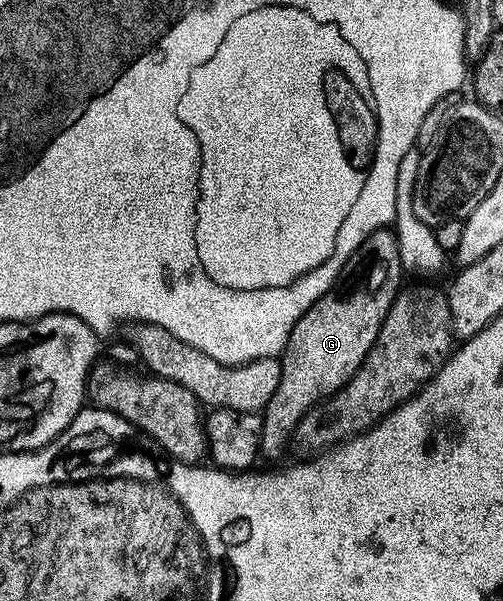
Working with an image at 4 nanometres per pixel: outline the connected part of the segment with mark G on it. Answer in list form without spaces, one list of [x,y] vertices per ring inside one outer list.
[[[383,228],[372,232],[356,248],[356,252],[346,262],[342,270],[342,277],[330,293],[325,294],[292,328],[290,339],[285,350],[280,355],[282,375],[276,392],[268,400],[265,409],[261,411],[264,432],[262,433],[262,454],[265,457],[278,458],[291,445],[293,432],[300,424],[300,420],[313,406],[326,401],[348,380],[352,380],[359,368],[364,364],[368,352],[376,344],[378,333],[382,331],[384,320],[390,311],[390,305],[403,289],[404,269],[401,264],[400,252],[397,246],[397,236],[390,228]]]

